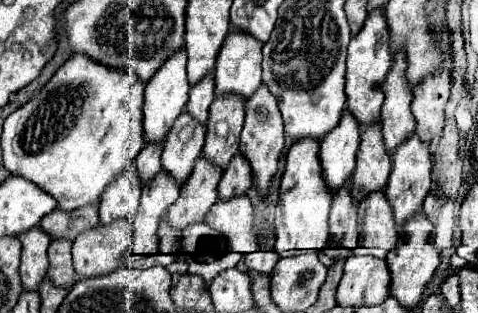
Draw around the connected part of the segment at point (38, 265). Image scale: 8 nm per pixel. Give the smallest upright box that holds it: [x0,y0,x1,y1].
[18,227,50,291]

